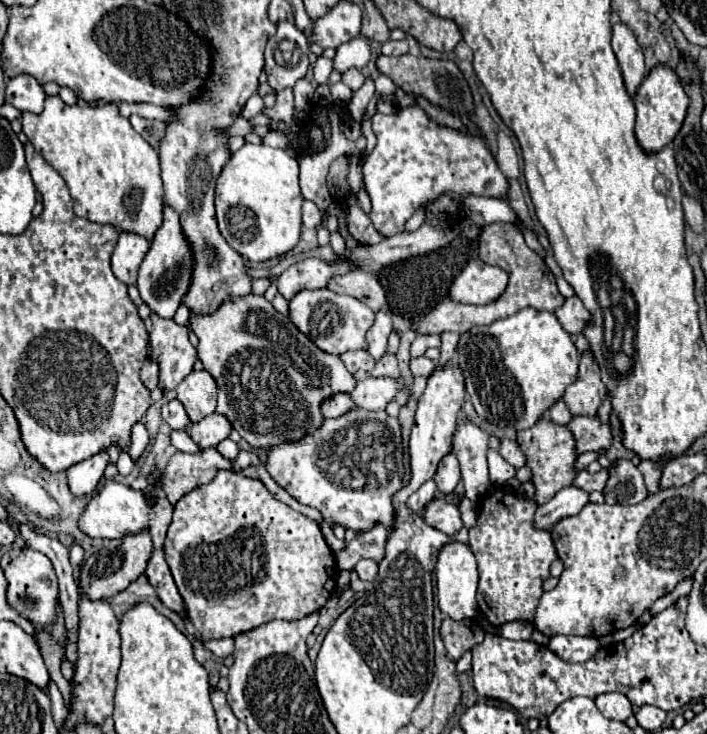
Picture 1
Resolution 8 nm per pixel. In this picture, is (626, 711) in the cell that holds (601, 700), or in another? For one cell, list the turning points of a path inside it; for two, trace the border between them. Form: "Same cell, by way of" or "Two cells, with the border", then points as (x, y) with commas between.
Same cell, by way of (613, 702)

